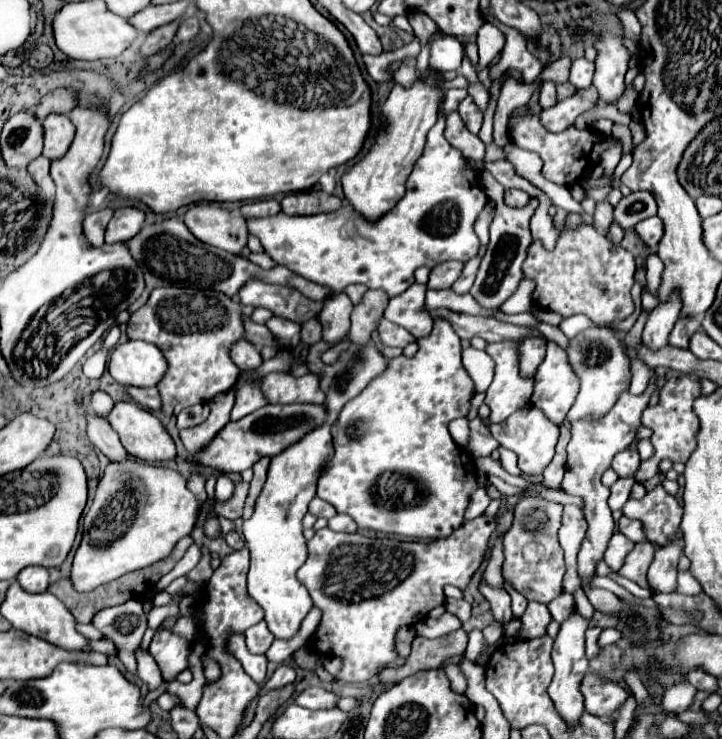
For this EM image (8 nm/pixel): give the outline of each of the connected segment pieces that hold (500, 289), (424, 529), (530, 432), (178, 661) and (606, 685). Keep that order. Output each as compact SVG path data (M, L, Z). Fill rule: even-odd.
M535 198L529 200L527 206L523 208L509 208L505 204L499 204L495 210L495 218L491 222L491 240L487 246L487 252L483 256L481 268L477 272L475 284L471 288L471 294L475 296L475 300L481 302L481 306L487 308L495 308L501 306L519 286L523 272L521 272L521 264L525 260L527 254L527 246L531 244L531 232L529 232L529 218L535 212L535 206L539 202Z
M435 318L431 334L419 338L417 346L419 350L413 358L389 360L385 372L373 378L363 394L347 402L341 418L337 418L331 428L335 454L319 478L317 496L333 504L337 512L351 516L359 530L379 530L407 538L437 540L447 538L463 524L465 508L471 500L471 494L477 490L473 460L471 456L457 456L457 444L448 430L453 418L467 416L475 392L462 364L461 339L445 318ZM393 474L403 478L405 490L389 492L389 498L379 502L375 484Z
M527 406L523 410L517 410L515 414L511 414L505 422L493 424L491 434L503 448L517 454L519 468L523 470L525 476L539 476L555 454L555 444L559 438L559 426L553 424L539 408Z
M159 632L153 636L149 652L155 658L163 678L177 678L177 674L189 668L189 656L193 652L193 646L173 632ZM160 646L165 646L165 650L161 650ZM158 650L161 650L161 654Z
M593 672L583 676L579 688L583 692L585 710L603 720L613 718L627 698L627 690L621 684L607 682L607 678L599 678Z

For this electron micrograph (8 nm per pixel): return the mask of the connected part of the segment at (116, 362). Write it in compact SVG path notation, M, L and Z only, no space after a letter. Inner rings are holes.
M127 340L119 346L115 346L115 350L111 352L111 358L109 358L109 374L119 382L119 384L125 384L125 386L157 386L159 382L159 376L165 374L165 358L163 358L163 352L151 344L151 342L145 342L145 340Z

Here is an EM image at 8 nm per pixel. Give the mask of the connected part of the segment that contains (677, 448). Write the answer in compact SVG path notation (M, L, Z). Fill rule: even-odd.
M679 376L679 378L669 378L667 384L661 388L661 396L659 396L659 404L657 406L649 406L643 410L641 416L641 424L647 426L653 436L651 442L655 446L655 452L649 460L643 460L635 480L645 484L649 478L653 478L659 472L659 462L661 460L671 460L671 462L687 462L687 458L691 456L691 452L695 450L695 434L699 430L699 418L693 412L693 400L701 394L699 390L699 382L689 378L689 376Z

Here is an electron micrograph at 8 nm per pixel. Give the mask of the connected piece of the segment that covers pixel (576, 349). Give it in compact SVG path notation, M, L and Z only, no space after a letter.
M605 326L589 328L581 332L577 338L569 340L567 354L573 370L577 370L577 376L581 380L581 390L577 394L577 400L567 414L569 422L585 416L601 418L615 404L615 398L629 388L629 380L631 380L629 362L627 356L623 354L623 346L619 346L619 336Z

